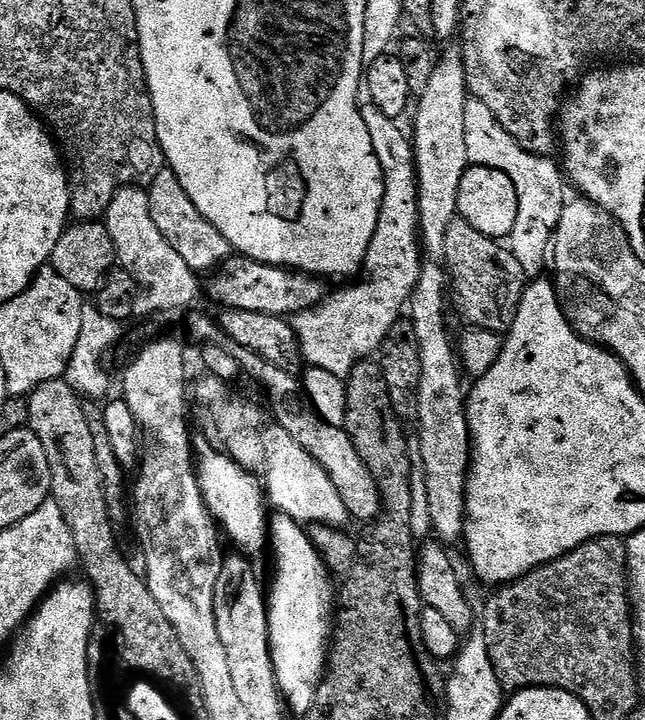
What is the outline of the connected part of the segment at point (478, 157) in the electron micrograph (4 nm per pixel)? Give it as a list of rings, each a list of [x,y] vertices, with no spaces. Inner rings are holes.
[[[473,98],[466,102],[466,146],[468,159],[473,165],[502,170],[514,182],[518,190],[520,213],[510,237],[510,244],[518,262],[522,262],[525,277],[539,277],[543,273],[540,271],[544,268],[544,255],[548,248],[550,252],[553,247],[556,227],[566,203],[566,176],[561,165],[557,161],[555,164],[555,159],[528,152],[503,129],[484,102]]]

